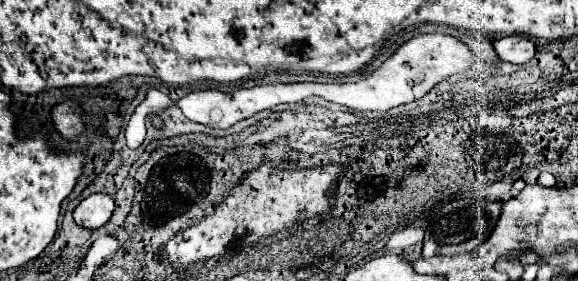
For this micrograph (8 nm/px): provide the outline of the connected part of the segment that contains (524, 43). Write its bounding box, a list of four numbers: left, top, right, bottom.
[494,35,536,65]

